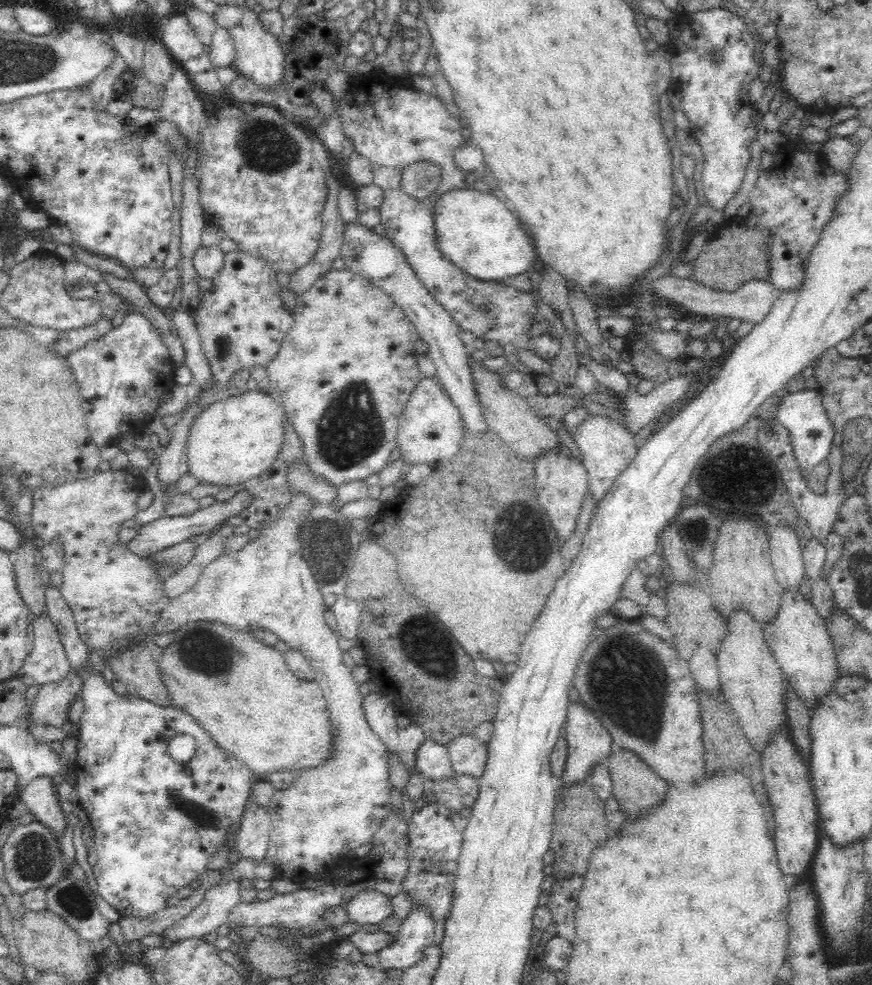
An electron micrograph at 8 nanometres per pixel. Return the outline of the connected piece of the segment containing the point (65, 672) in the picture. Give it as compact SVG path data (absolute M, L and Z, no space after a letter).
M47 615L34 616L32 652L16 674L35 685L59 682L69 676L71 664L66 656L60 635Z

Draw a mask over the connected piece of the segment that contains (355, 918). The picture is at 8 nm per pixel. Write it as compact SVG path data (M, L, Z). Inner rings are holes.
M374 889L354 895L343 907L348 912L349 921L362 926L381 924L386 917L395 914L390 896L374 891Z

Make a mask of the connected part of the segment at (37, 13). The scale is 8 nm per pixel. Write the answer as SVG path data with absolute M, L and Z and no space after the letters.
M13 2L13 11L16 21L28 34L42 36L58 32L58 22L50 14L33 7L30 2Z

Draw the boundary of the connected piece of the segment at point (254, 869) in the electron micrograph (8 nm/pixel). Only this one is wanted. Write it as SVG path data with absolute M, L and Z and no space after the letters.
M240 857L231 867L226 866L226 870L221 874L220 883L205 892L205 898L200 902L188 916L177 922L174 926L164 929L162 937L171 941L173 944L186 940L186 938L202 938L217 928L227 924L230 912L235 905L241 902L239 894L241 881L254 881L255 878L264 878L272 881L275 877L272 867L264 861L254 861L246 857Z

